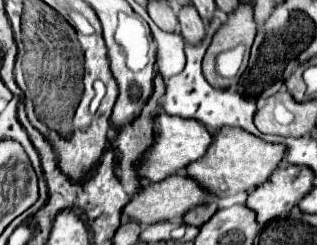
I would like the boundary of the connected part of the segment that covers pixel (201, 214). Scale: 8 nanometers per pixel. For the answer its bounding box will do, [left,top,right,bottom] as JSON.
[183,201,217,227]

